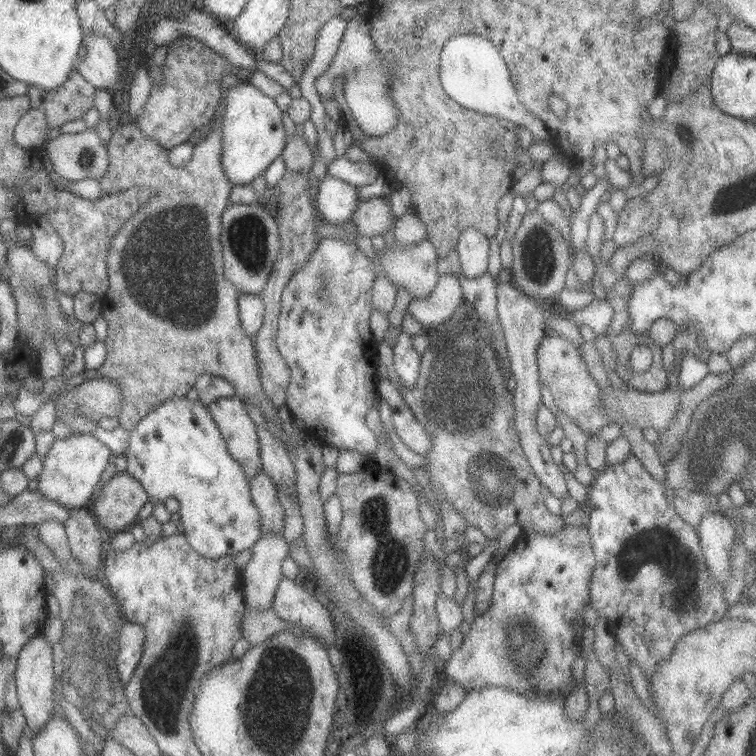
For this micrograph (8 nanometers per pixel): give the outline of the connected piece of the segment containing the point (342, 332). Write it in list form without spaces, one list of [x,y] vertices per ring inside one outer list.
[[[325,238],[317,242],[317,246],[314,252],[311,254],[310,260],[307,260],[303,267],[300,267],[286,283],[283,288],[283,293],[280,296],[280,310],[277,318],[277,327],[275,332],[275,348],[279,351],[279,355],[283,357],[283,362],[289,369],[290,378],[286,387],[286,394],[284,398],[284,404],[287,407],[288,412],[291,414],[292,419],[301,420],[307,436],[312,439],[314,443],[331,444],[335,446],[338,451],[340,450],[355,450],[359,454],[369,456],[375,451],[375,434],[371,432],[371,429],[365,425],[365,414],[374,403],[376,403],[378,397],[376,393],[376,387],[378,386],[378,376],[376,373],[377,368],[377,352],[376,345],[372,338],[371,332],[368,328],[369,313],[373,308],[371,307],[371,294],[370,289],[374,280],[374,273],[370,264],[370,259],[366,258],[357,248],[355,243],[343,242],[337,238]]]

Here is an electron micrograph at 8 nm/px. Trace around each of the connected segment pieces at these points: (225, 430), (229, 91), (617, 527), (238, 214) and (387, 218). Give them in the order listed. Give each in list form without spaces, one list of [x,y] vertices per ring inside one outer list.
[[[235,396],[217,399],[207,405],[207,413],[219,429],[227,453],[241,465],[249,482],[261,469],[261,460],[257,428],[243,408],[241,400]]]
[[[231,80],[231,86],[223,90],[223,116],[221,116],[221,153],[219,162],[227,180],[235,186],[250,186],[251,181],[260,174],[264,174],[269,163],[281,154],[285,145],[285,131],[281,123],[281,110],[277,108],[273,98],[257,90],[251,83]]]
[[[633,454],[617,464],[606,464],[603,470],[596,472],[588,487],[585,508],[595,559],[587,586],[589,605],[599,618],[605,618],[615,644],[621,646],[628,660],[633,660],[645,680],[649,680],[655,666],[671,656],[682,636],[724,616],[729,607],[723,600],[724,588],[713,581],[707,571],[695,529],[677,516],[665,499],[662,483],[653,479]]]
[[[263,203],[228,204],[221,213],[221,234],[218,240],[224,278],[238,293],[259,295],[265,287],[279,251],[277,226]]]
[[[373,197],[357,203],[355,210],[351,212],[350,222],[362,237],[371,239],[392,230],[395,219],[391,214],[388,199]]]

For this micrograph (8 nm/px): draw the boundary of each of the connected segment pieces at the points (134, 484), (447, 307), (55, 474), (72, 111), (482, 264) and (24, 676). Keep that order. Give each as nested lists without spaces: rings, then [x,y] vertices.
[[[117,472],[101,487],[95,503],[90,504],[88,509],[90,509],[98,527],[117,534],[128,530],[137,522],[137,513],[147,502],[147,497],[147,493],[133,477],[125,472]]]
[[[457,275],[438,276],[435,287],[422,300],[412,300],[406,313],[423,328],[435,328],[445,323],[463,302]]]
[[[75,433],[62,439],[55,439],[49,446],[47,454],[40,459],[41,471],[35,478],[36,490],[47,500],[67,510],[87,507],[101,472],[113,457],[110,450],[91,434]]]
[[[72,70],[68,74],[67,80],[55,90],[49,91],[30,86],[25,95],[29,98],[29,107],[31,109],[43,112],[47,128],[57,130],[65,122],[79,120],[83,113],[93,106],[93,94],[95,94],[95,87],[85,82],[77,72]]]
[[[464,228],[458,235],[455,251],[459,257],[461,275],[478,278],[486,273],[488,265],[488,241],[475,228]]]
[[[40,633],[30,638],[22,647],[15,659],[15,668],[12,674],[15,680],[16,697],[25,718],[25,726],[35,735],[52,717],[53,710],[53,656],[49,642]]]

